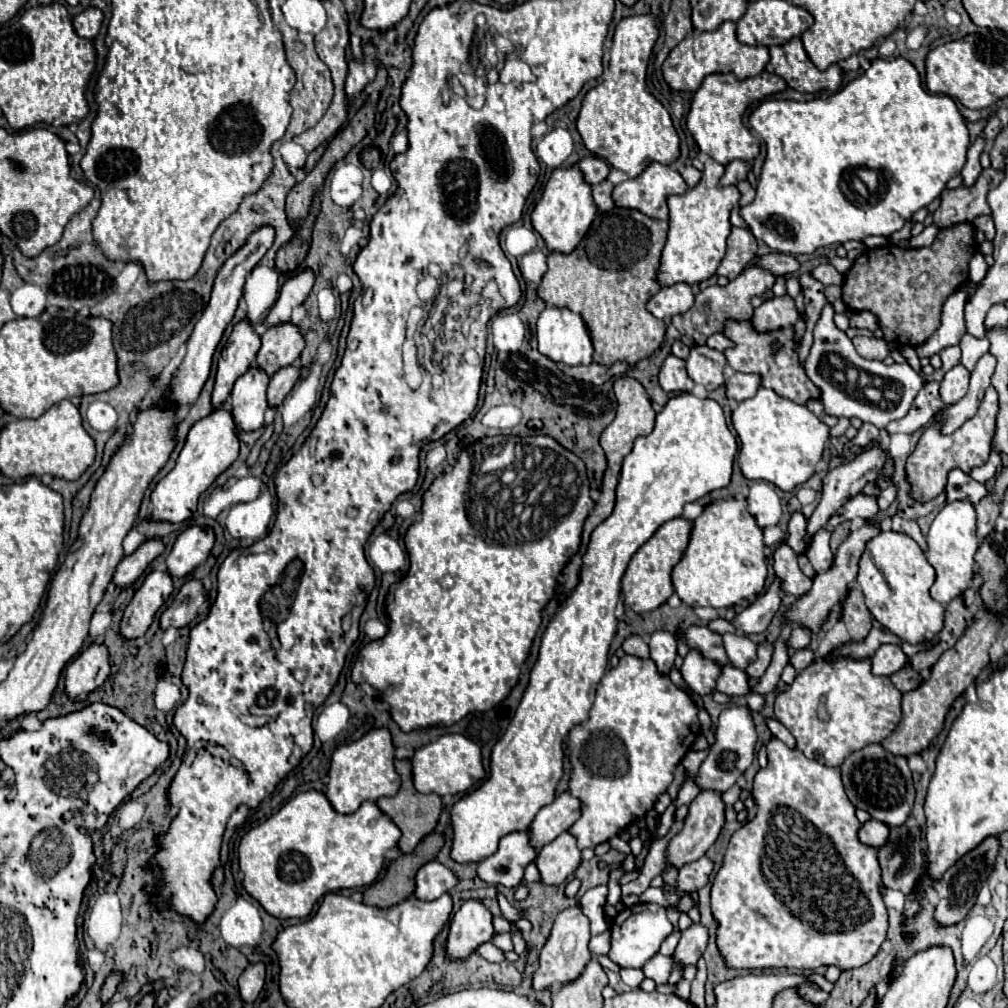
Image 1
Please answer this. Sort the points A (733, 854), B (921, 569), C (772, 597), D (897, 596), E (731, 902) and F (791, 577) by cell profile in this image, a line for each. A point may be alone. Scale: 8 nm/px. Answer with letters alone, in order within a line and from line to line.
A E
B D
C
F

